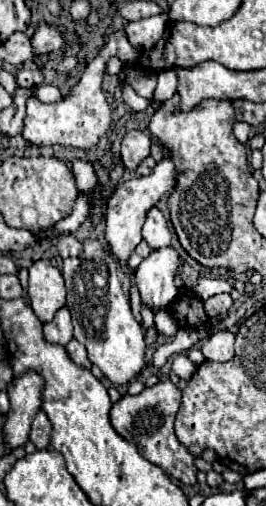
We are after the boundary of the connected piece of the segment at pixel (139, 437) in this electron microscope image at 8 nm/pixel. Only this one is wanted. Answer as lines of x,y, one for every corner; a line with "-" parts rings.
160,381
158,385
148,387
138,395
124,395
120,401
116,401
110,409
110,423
114,431
128,443
134,443
150,463
162,467
172,479
194,485
198,471
194,467
194,457
174,435
174,417
180,407
180,397
182,391
172,381

